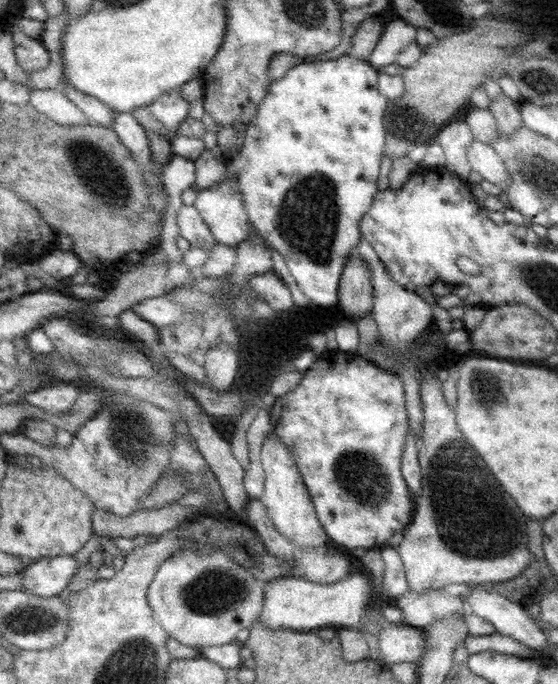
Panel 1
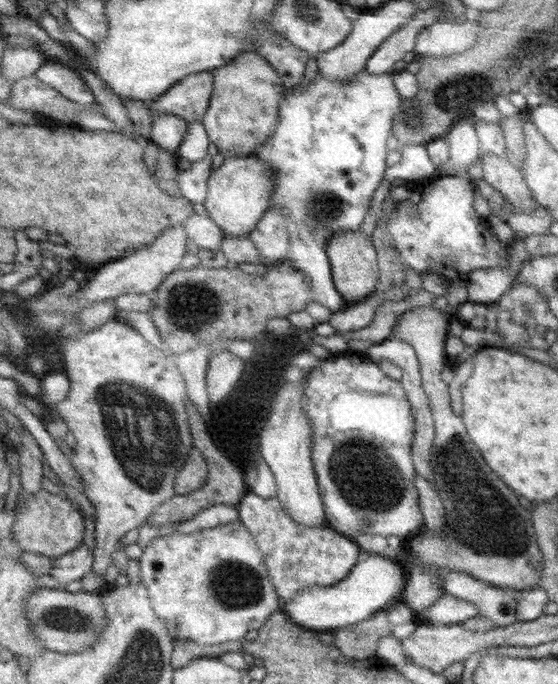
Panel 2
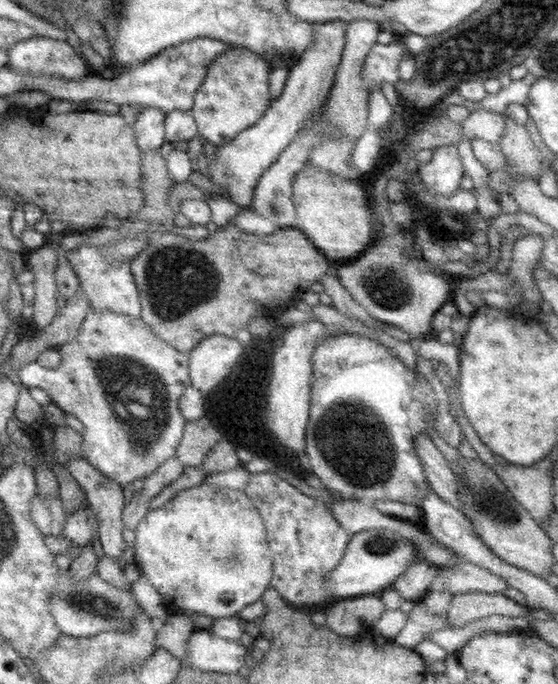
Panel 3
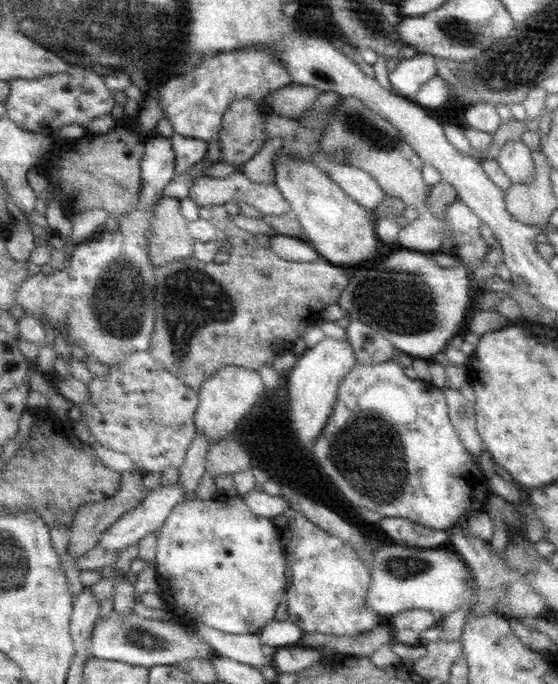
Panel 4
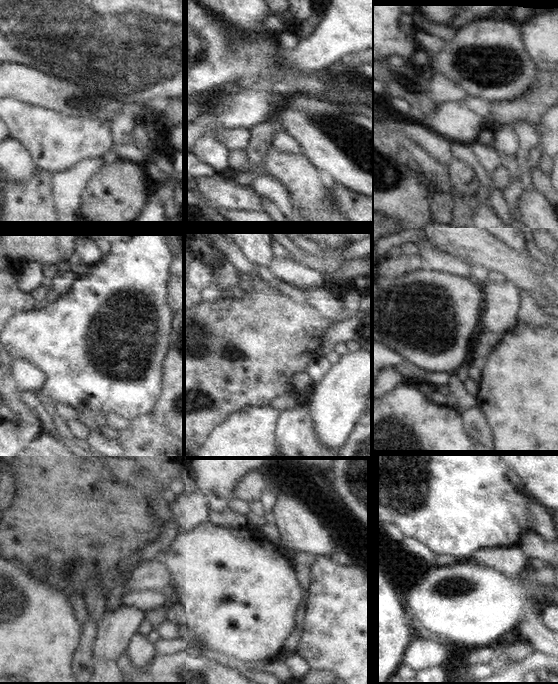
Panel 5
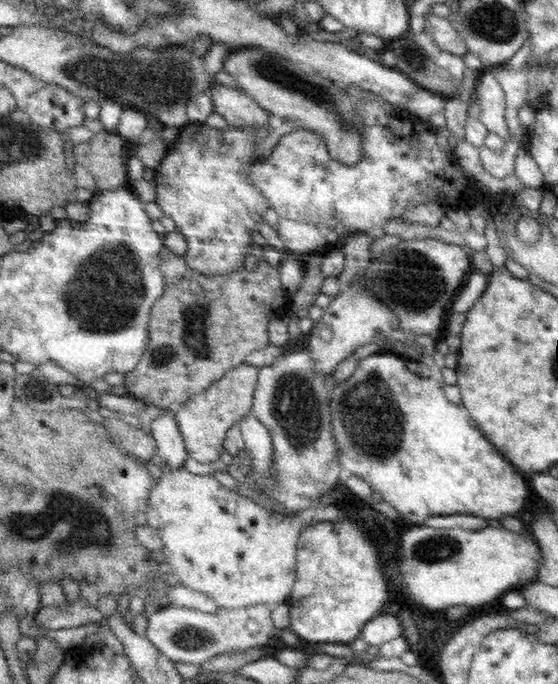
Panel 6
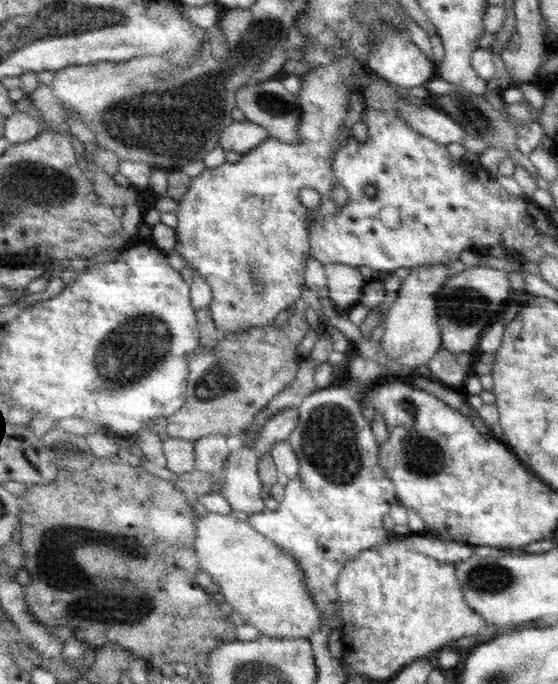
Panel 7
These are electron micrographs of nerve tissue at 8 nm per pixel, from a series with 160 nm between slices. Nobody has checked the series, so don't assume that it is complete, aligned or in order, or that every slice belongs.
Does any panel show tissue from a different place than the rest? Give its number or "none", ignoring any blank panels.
none

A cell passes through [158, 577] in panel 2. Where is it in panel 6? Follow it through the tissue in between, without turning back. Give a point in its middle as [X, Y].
[221, 543]

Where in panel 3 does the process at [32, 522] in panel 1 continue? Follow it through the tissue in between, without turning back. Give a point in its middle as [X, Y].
[51, 515]

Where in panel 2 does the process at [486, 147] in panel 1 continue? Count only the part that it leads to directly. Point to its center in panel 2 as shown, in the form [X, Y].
[501, 173]

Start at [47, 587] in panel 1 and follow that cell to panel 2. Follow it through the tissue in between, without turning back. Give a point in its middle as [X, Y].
[77, 566]

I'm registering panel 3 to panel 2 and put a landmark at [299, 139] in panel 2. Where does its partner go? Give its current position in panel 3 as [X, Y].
[285, 114]

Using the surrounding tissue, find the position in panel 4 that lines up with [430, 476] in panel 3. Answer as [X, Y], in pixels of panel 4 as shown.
[442, 502]

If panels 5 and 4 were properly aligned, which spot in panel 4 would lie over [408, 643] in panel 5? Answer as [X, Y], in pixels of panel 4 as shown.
[386, 617]

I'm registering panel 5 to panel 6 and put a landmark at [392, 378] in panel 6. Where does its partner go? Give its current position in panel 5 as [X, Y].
[417, 408]

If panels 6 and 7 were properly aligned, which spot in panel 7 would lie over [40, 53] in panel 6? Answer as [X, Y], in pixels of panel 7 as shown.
[61, 100]

